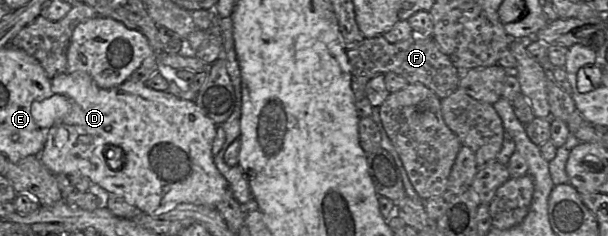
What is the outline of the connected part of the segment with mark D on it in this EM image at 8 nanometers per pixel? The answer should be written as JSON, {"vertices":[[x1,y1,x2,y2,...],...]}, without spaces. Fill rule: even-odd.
{"vertices":[[84,72,62,73,51,80,53,92,63,95,69,101,69,112,62,118,62,123,53,126,48,134,44,148,39,153,39,160,54,175,65,174,67,176,80,173,88,177,92,186,96,186,99,192,105,195,115,194,122,197,128,204,135,206,141,213,158,216,175,208,180,203,192,203,196,205,206,205,216,207,223,199,232,196,228,181,220,173,214,163,212,154,212,143,217,133,217,125,207,117,195,101,178,99,168,91,157,91,148,88,144,83,136,82,131,79,117,87,103,89,97,86,93,79],[109,145,118,146,123,150,124,162,116,158,114,161,107,160,106,151]]}

